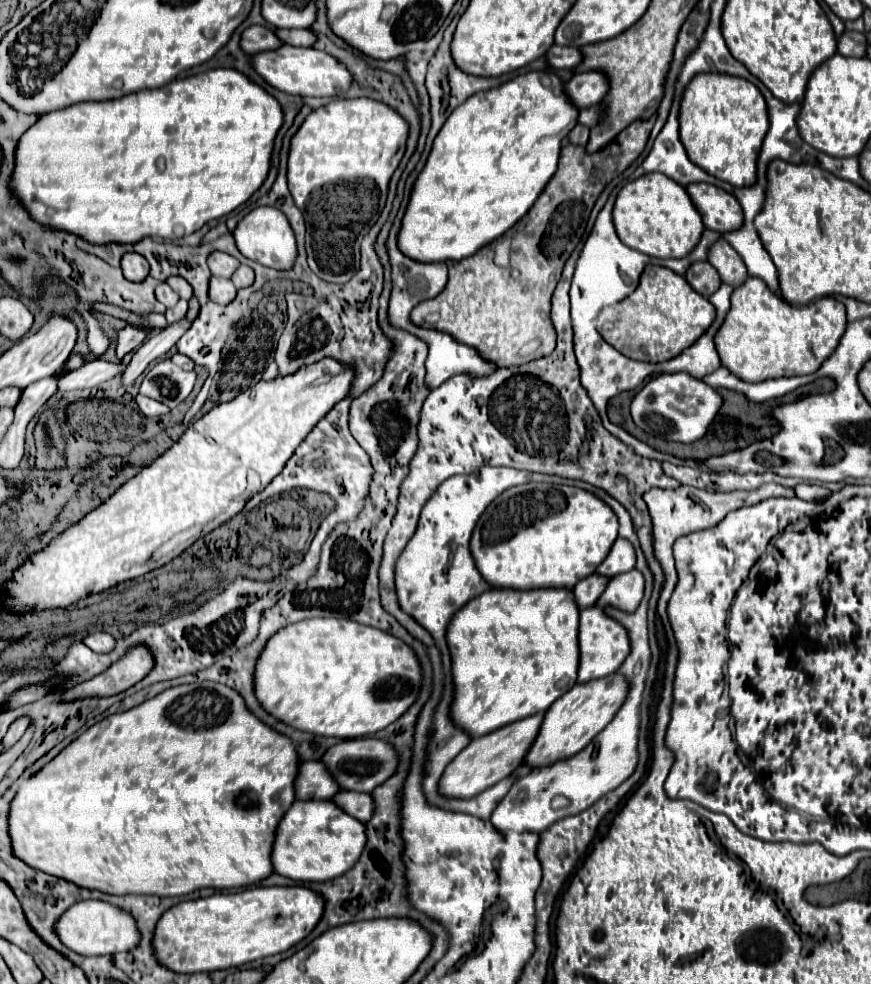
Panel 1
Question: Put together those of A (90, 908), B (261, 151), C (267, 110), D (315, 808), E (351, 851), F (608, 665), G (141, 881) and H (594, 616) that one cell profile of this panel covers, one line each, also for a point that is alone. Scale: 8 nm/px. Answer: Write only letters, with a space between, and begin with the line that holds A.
A
B C
D E
F H
G

